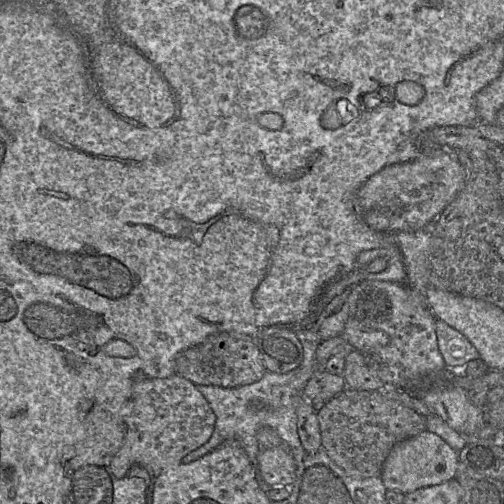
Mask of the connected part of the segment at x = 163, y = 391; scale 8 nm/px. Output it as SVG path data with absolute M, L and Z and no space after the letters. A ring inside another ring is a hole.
M178 374L163 379L137 376L132 386L128 414L125 416L125 438L120 450L113 454L108 470L114 478L121 479L133 465L140 464L151 471L155 481L156 477L178 466L186 455L198 449L210 439L215 420L215 415L206 399L197 390L196 386L184 377Z

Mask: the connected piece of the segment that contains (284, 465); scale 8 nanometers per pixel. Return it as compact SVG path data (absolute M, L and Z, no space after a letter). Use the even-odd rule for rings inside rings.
M284 449L261 450L255 468L263 492L290 488L294 480L294 461L290 451Z

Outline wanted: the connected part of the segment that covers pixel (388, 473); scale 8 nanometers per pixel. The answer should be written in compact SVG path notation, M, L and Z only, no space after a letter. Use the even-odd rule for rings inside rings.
M424 430L395 444L384 459L377 476L386 490L405 495L454 479L458 468L457 453L438 435Z

